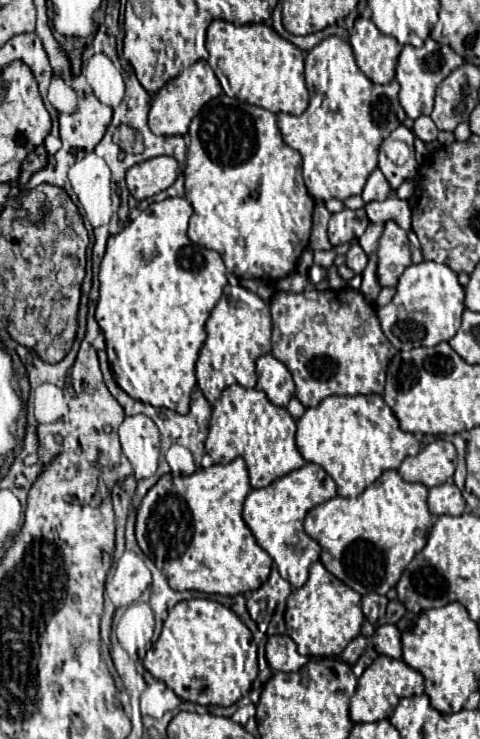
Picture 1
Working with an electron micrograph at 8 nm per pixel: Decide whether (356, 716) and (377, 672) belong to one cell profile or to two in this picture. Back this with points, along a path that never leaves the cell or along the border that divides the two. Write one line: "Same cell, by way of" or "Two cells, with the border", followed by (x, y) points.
Same cell, by way of (356, 701)

